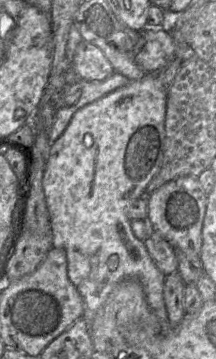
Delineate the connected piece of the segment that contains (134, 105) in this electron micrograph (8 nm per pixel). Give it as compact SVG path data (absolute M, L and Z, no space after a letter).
M146 74L143 78L131 81L127 85L103 96L102 98L80 108L72 117L70 123L62 135L51 145L50 154L46 162L43 175L43 189L49 212L50 225L53 234L53 247L62 248L66 251L68 263L68 277L82 296L85 313L82 319L89 324L96 312L105 303L115 287L125 279L136 279L143 287L146 302L156 315L162 333L168 333L171 326L168 322L166 307L163 298L165 277L151 259L144 243L135 237L131 229L131 220L127 217L128 206L137 198L145 196L145 190L149 182L159 171L164 153L165 142L165 118L167 108L168 88L165 87L155 74Z

